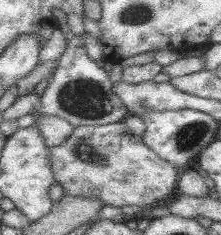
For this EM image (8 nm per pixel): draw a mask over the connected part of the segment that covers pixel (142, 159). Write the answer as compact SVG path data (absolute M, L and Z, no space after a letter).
M120 122L106 125L79 125L74 126L72 133L56 147L48 146L49 164L55 183L62 186L66 195L80 197L97 197L103 205L124 207L134 205L145 209L162 204L174 187L177 185L180 174L172 164L158 158L156 153L149 149L138 137L129 133L129 130Z

